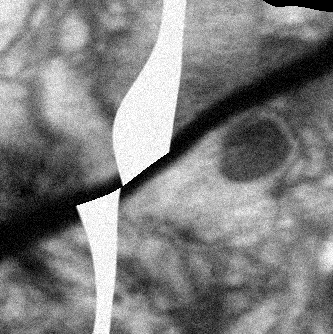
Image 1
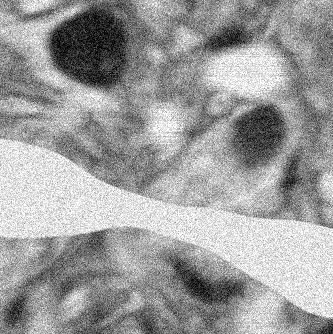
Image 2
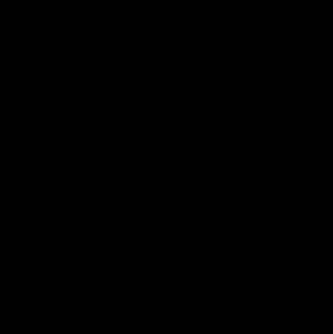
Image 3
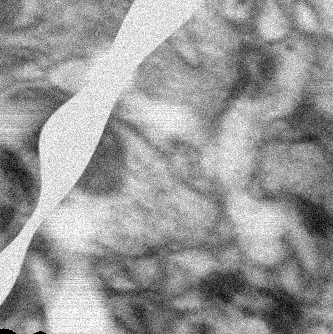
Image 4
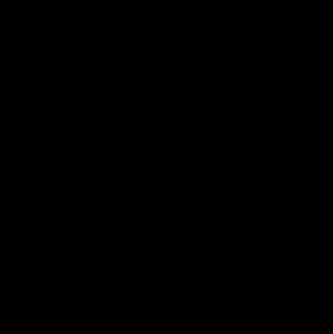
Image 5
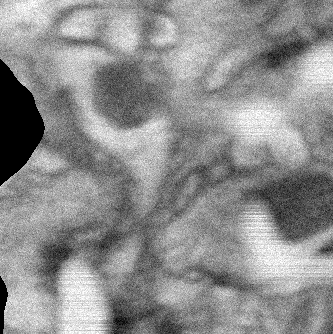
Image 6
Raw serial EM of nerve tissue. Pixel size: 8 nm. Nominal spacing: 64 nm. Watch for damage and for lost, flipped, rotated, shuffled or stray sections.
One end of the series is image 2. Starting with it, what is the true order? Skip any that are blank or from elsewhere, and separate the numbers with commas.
2, 6, 4, 1

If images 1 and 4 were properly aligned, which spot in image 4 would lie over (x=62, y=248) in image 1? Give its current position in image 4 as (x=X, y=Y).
(x=249, y=281)

